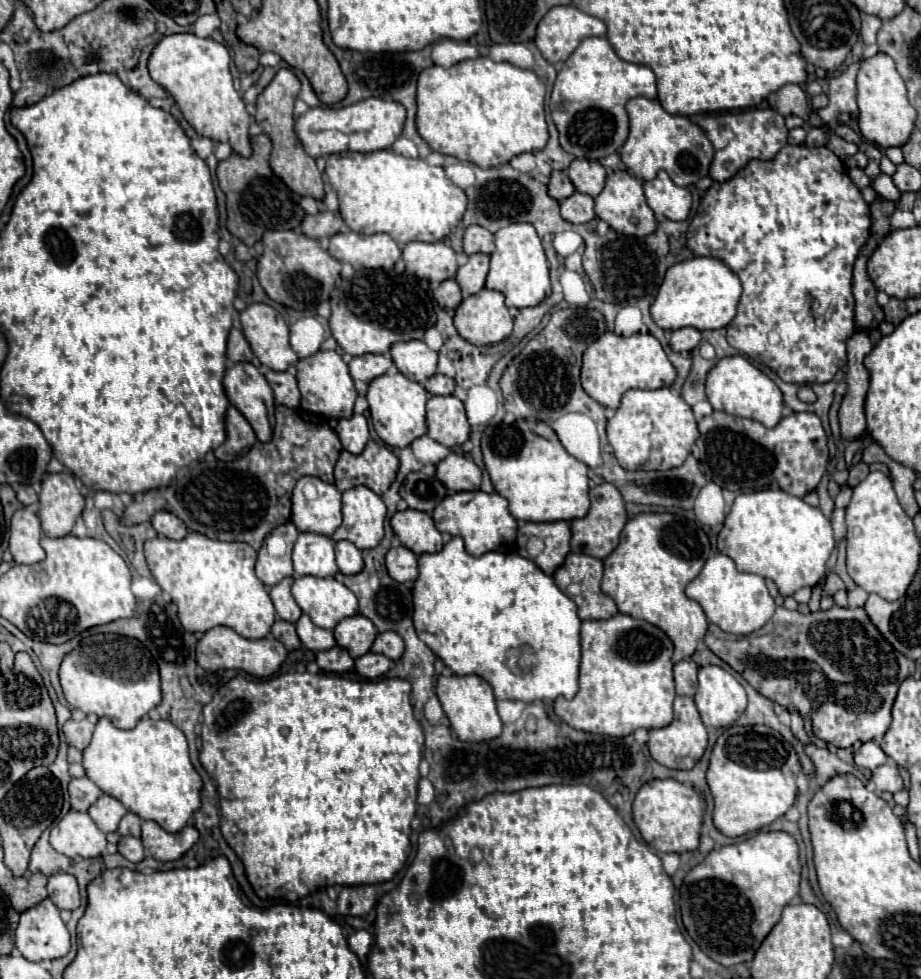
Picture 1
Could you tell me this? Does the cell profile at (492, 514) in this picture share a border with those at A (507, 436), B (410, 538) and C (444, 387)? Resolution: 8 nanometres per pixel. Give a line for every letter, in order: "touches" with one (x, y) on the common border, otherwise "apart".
A: touches (508, 504)
B: touches (435, 524)
C: apart

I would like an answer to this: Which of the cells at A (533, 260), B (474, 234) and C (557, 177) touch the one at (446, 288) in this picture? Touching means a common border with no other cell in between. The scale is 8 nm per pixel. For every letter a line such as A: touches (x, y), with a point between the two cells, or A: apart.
A: apart
B: apart
C: apart

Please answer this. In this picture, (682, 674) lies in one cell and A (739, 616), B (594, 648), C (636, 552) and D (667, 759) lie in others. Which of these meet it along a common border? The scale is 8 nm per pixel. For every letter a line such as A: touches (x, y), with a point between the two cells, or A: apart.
A: apart
B: touches (673, 680)
C: touches (683, 660)
D: touches (685, 695)

